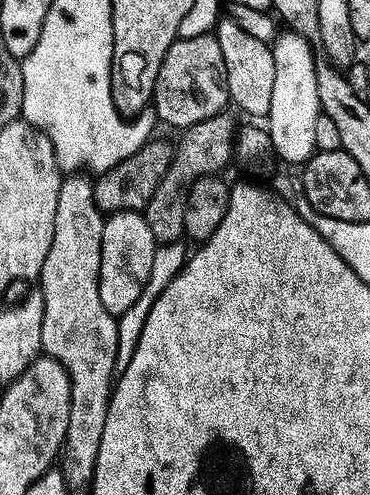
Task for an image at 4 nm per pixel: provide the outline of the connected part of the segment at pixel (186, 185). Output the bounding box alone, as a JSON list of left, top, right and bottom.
[145,113,236,245]

